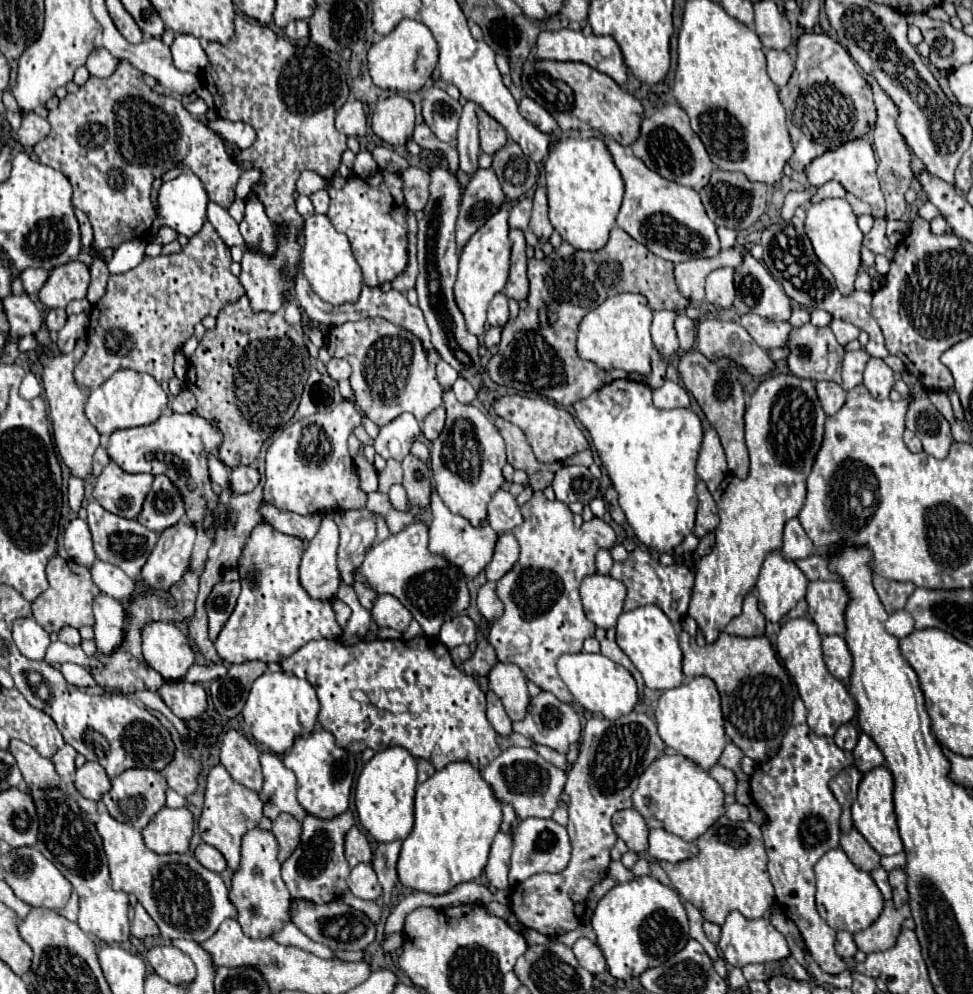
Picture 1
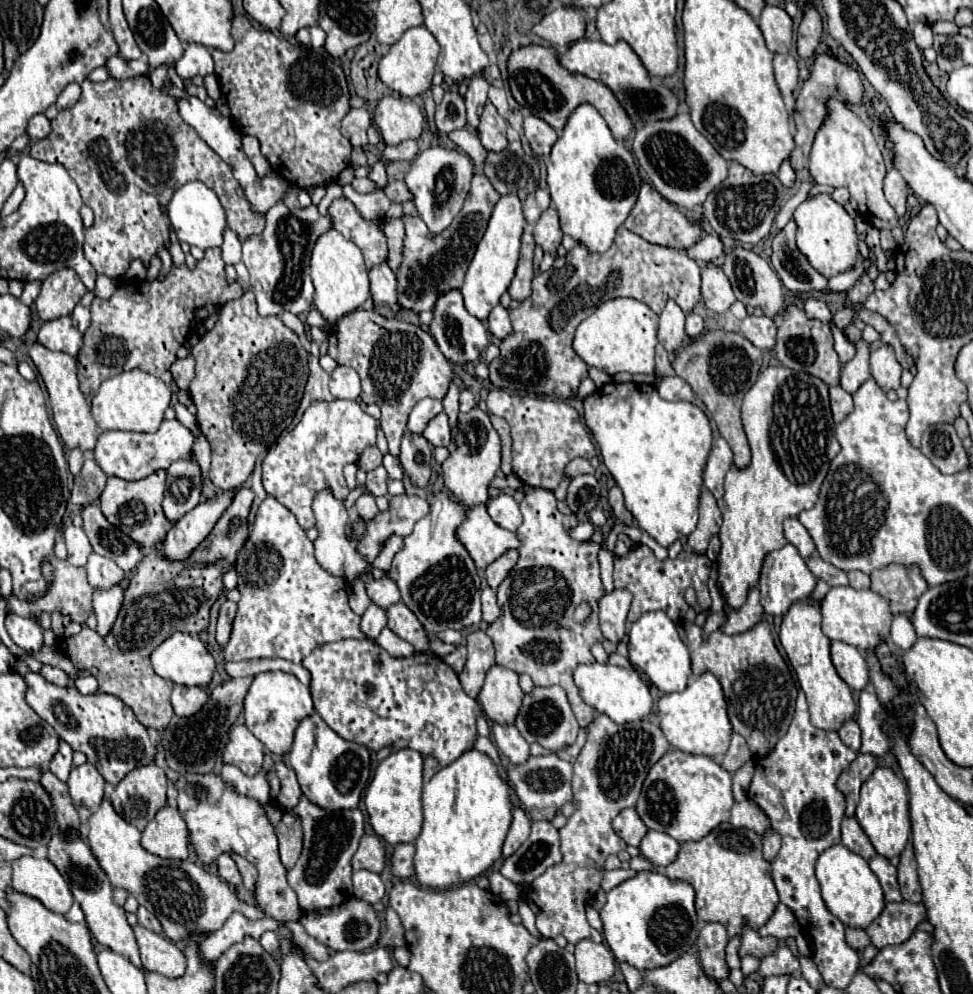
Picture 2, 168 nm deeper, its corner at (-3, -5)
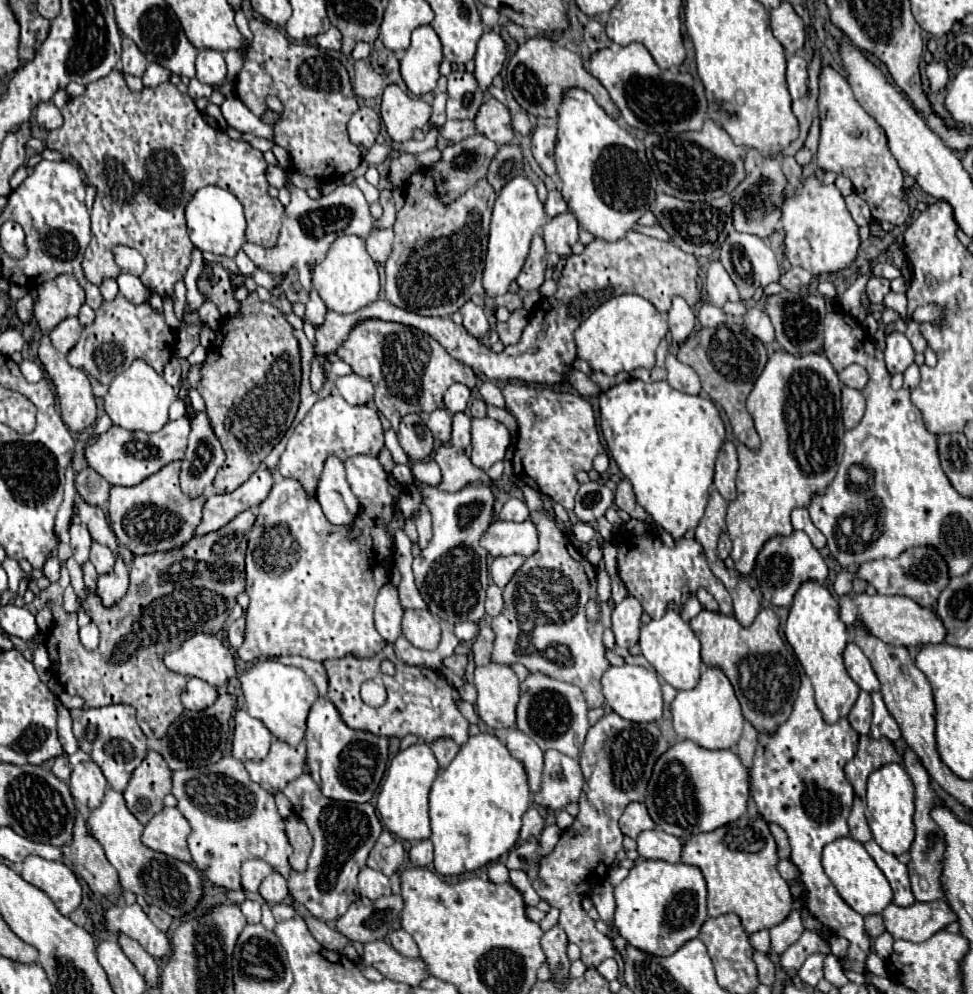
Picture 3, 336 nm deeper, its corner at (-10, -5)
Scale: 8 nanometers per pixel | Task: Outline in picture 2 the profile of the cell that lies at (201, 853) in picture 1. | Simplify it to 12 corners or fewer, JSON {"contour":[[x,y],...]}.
{"contour":[[221,855],[217,861],[219,877],[229,885],[241,885],[243,877],[231,859]]}

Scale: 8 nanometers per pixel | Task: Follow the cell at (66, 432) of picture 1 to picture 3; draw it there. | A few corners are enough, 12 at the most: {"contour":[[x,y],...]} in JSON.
{"contour":[[40,339],[38,357],[60,399],[62,421],[82,433],[96,403],[82,369]]}

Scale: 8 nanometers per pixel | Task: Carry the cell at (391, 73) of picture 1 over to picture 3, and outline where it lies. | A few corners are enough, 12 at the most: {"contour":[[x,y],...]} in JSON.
{"contour":[[430,25],[414,29],[400,59],[408,91],[434,91],[442,45]]}

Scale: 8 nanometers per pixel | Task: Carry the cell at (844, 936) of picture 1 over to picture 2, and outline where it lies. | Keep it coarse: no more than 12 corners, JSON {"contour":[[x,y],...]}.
{"contour":[[847,927],[847,943],[863,951],[871,939],[865,929]]}

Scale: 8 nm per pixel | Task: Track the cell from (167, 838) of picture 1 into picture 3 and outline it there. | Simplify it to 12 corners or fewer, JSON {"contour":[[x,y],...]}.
{"contour":[[164,807],[144,827],[142,843],[178,861],[192,861],[190,825]]}

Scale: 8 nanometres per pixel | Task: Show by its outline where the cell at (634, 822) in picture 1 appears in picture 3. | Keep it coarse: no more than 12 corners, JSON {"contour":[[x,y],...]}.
{"contour":[[630,803],[620,829],[630,839],[654,829],[644,803]]}

